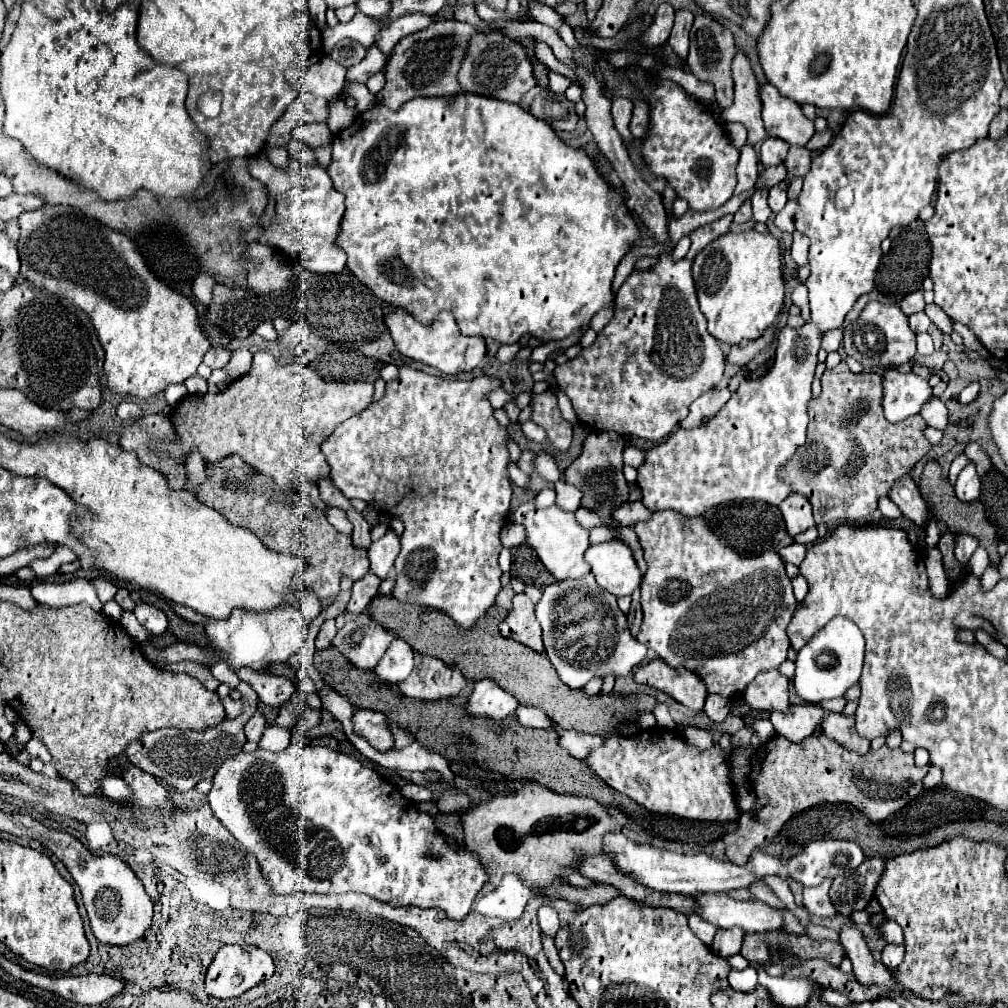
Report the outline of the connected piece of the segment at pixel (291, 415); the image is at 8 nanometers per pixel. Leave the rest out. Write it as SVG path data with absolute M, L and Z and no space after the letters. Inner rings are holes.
M257 353L257 355L253 357L253 371L251 371L247 377L241 377L241 379L233 381L227 389L223 389L223 391L219 391L219 393L215 393L215 395L211 395L211 393L207 393L207 395L187 395L187 397L173 409L173 413L171 413L171 417L169 417L169 419L171 419L171 427L173 427L173 431L177 433L177 439L175 439L173 443L171 443L171 441L169 441L169 443L163 443L163 441L161 441L159 447L155 447L155 451L159 451L159 455L167 455L167 457L171 457L171 459L175 459L175 461L179 461L179 463L185 463L187 457L189 457L193 451L199 451L201 457L203 457L203 461L205 461L205 465L219 465L225 457L229 457L229 455L239 455L239 457L241 457L249 467L253 467L257 473L271 477L275 493L277 493L281 499L287 499L287 495L293 495L293 491L297 491L297 489L299 489L301 485L305 485L307 481L319 487L319 481L321 481L321 479L331 479L327 459L325 459L325 455L321 453L321 445L323 445L323 441L325 441L345 419L353 417L355 413L361 413L365 407L369 407L371 397L373 397L373 383L365 383L365 381L323 381L323 377L321 377L317 371L313 371L313 369L309 369L309 367L305 367L305 365L293 365L293 363L289 363L289 365L279 367L279 365L275 363L275 357L273 357L271 353Z

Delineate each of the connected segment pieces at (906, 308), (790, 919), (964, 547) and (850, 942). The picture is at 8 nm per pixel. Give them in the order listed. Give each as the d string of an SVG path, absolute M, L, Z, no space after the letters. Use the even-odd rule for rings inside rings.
M915 291L915 293L907 295L907 297L905 297L905 299L899 303L899 307L903 309L903 313L905 313L905 315L913 315L913 313L923 311L923 309L925 309L923 291Z
M781 910L784 918L784 924L781 928L782 931L787 933L794 933L795 935L804 935L805 931L799 920L788 910Z
M955 535L955 557L961 565L967 565L975 549L979 547L979 541L969 535Z
M843 927L841 931L841 943L847 951L847 957L853 965L853 975L863 987L893 987L895 981L891 973L873 959L871 951L867 949L863 935L853 927Z

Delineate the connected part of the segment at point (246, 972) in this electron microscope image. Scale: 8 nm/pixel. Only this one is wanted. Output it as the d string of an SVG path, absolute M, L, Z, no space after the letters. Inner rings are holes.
M225 945L217 951L213 963L207 969L205 977L205 993L215 999L233 999L253 989L255 985L267 981L275 973L275 965L269 953L259 947L249 945Z

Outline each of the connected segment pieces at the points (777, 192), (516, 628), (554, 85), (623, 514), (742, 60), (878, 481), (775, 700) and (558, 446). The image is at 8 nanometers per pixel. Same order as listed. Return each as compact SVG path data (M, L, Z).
M781 181L775 187L769 189L769 207L773 209L773 213L779 213L787 203L787 183Z
M515 595L513 597L513 607L507 615L507 619L499 625L501 635L505 639L519 641L521 645L543 651L543 641L541 641L541 627L535 619L535 609L533 603L527 595Z
M549 71L549 89L555 93L565 93L565 89L571 85L571 81L565 75L559 75L555 71Z
M629 501L623 507L615 509L615 519L621 525L635 525L637 521L643 521L649 517L651 517L651 513L641 505L641 501Z
M737 47L737 53L731 63L733 81L735 81L735 101L729 109L723 111L725 121L741 121L749 131L749 145L755 145L765 139L765 127L761 119L761 97L759 83L751 61L743 49Z
M841 361L835 369L831 369L831 371L825 371L823 373L823 377L821 377L821 395L817 397L817 399L811 399L809 401L809 427L807 427L807 443L805 445L801 445L799 449L797 449L797 453L785 463L785 467L781 467L779 469L779 477L791 487L791 493L799 493L799 495L803 495L803 497L807 497L807 501L811 503L811 507L813 507L813 517L815 517L815 523L819 525L819 523L859 523L859 525L863 525L865 521L867 521L867 517L873 513L873 511L877 511L877 505L879 505L879 497L887 497L889 495L889 491L891 491L891 487L893 487L893 483L897 481L897 479L901 479L907 471L909 471L909 467L913 467L929 449L931 449L931 445L925 441L925 437L923 437L923 429L927 427L925 425L925 421L921 419L921 417L913 417L913 419L905 419L903 423L897 423L897 425L891 425L891 423L887 423L887 419L883 417L883 405L881 405L881 399L883 399L883 387L881 387L881 381L883 381L883 377L879 375L879 373L851 373L849 369L847 369L847 365L845 365L845 361Z
M765 671L763 675L755 677L751 681L751 687L747 687L745 701L759 711L783 711L787 713L789 703L789 679L775 671Z
M545 391L541 395L533 395L529 405L533 409L531 421L545 429L555 451L565 453L571 447L571 423L563 419L557 407L557 397L551 391Z

